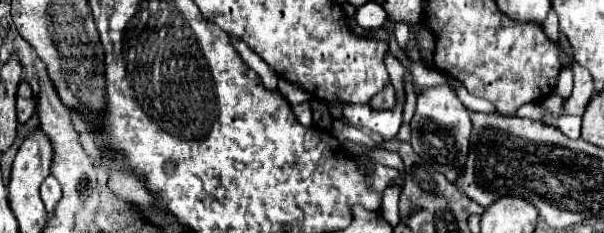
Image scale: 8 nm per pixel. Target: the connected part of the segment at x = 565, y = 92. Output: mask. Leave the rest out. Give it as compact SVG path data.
M565 69L565 71L559 73L557 85L555 85L555 93L561 95L563 99L569 99L571 97L571 89L573 89L573 73L571 73L571 69Z

